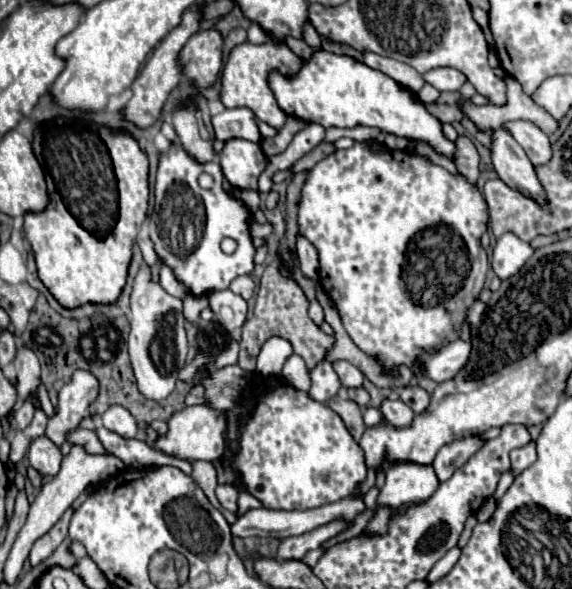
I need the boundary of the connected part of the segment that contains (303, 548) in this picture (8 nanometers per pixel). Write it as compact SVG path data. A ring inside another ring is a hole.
M340 517L340 519L334 519L334 521L326 523L326 525L320 525L320 527L312 529L308 533L282 539L282 543L278 547L278 557L280 559L302 559L306 555L306 551L318 549L330 537L336 537L336 535L344 533L348 527L350 527L350 521Z

